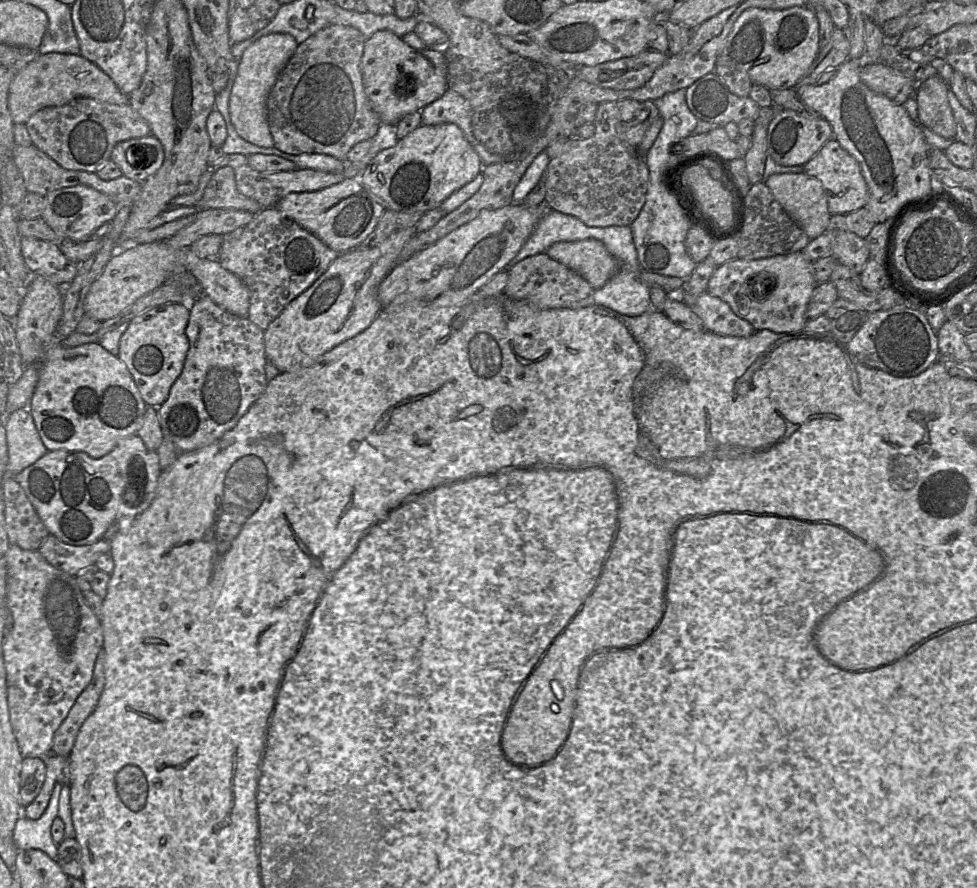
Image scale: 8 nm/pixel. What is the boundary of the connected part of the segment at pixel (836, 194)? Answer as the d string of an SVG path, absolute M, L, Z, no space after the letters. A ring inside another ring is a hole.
M834 137L828 140L804 165L804 173L815 177L821 182L831 215L846 215L865 207L868 202L868 186L859 163Z

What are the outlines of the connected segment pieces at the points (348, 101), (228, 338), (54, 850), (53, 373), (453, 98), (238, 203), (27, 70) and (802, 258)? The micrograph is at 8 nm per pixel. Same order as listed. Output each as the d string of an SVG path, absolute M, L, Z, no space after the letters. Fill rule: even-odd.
M333 24L298 44L267 99L268 123L275 148L292 155L325 154L346 162L347 154L355 144L376 135L381 120L367 97L360 69L366 39L354 27Z
M199 295L189 305L189 350L168 398L158 407L164 439L172 441L180 452L199 449L221 438L238 423L268 383L264 330L247 316L225 310L207 295Z
M56 783L48 806L39 819L31 820L21 816L13 831L13 841L19 851L39 849L57 861L58 847L51 836L51 825L58 816L58 806L62 788L65 784Z
M61 337L48 345L41 357L38 381L31 399L30 412L48 450L83 451L93 458L108 454L123 437L138 434L148 404L143 400L126 364L99 342L75 347L62 344Z
M448 88L440 98L426 105L420 112L421 122L425 125L456 124L478 154L482 168L504 161L503 156L491 153L475 138L472 130L472 108L467 99L456 91Z
M223 167L212 175L209 187L196 206L207 206L207 209L234 209L252 214L263 209L258 202L239 193L231 167Z
M48 53L37 56L15 74L8 94L8 108L14 123L26 124L41 109L62 106L76 98L124 105L129 97L96 64L82 55Z
M802 252L752 260L736 258L715 269L706 291L726 302L738 317L752 324L756 331L804 332L807 306L818 285L813 263Z

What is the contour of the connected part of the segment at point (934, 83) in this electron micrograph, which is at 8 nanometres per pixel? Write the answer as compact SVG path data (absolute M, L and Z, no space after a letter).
M931 76L918 83L915 92L919 124L944 138L953 138L956 134L956 124L947 97L949 89L942 78Z

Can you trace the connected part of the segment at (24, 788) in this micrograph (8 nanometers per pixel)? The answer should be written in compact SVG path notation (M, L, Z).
M25 757L20 772L19 796L22 807L38 796L46 777L46 764L39 757Z

